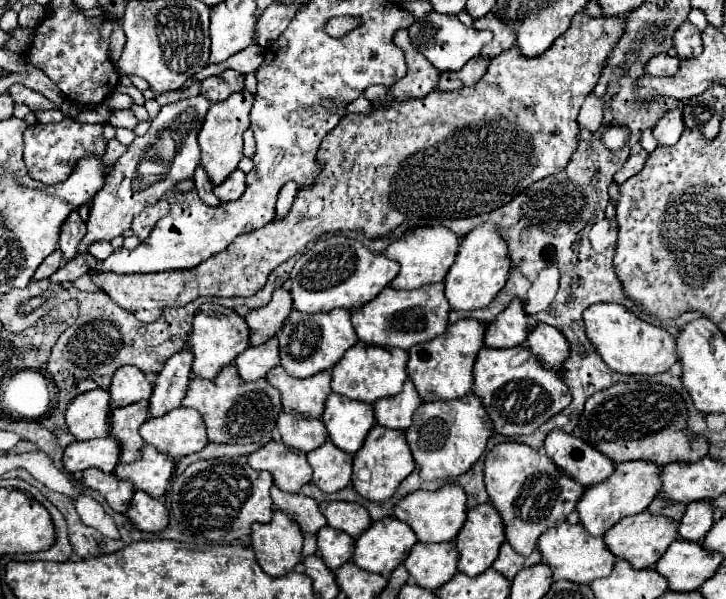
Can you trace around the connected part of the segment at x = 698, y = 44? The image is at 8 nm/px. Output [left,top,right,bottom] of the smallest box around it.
[672,21,702,59]

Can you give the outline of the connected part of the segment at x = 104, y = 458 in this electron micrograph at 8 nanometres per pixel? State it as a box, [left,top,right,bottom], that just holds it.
[62,437,120,473]

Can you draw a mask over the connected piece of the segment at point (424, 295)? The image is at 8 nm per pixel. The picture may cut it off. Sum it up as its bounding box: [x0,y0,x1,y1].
[350,283,450,351]

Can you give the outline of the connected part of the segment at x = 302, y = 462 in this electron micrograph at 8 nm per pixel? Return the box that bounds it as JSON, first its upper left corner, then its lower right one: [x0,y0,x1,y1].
[248,441,312,493]

